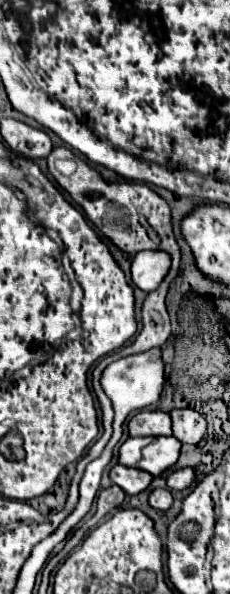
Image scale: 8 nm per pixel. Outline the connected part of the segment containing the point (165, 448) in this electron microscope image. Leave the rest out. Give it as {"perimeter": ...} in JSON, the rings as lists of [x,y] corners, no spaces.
{"perimeter":[[[148,436],[148,438],[128,438],[120,446],[118,462],[128,468],[138,468],[160,476],[164,470],[176,464],[180,456],[180,442],[174,436]]]}

